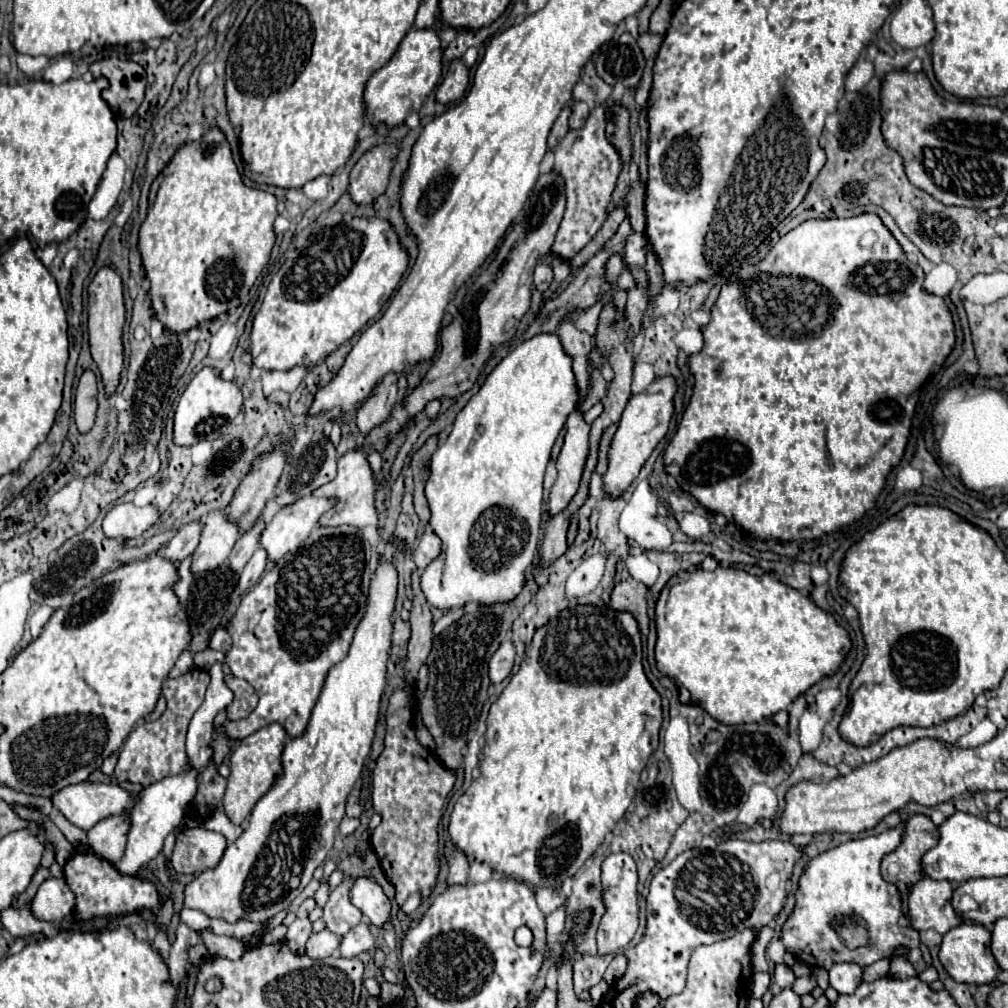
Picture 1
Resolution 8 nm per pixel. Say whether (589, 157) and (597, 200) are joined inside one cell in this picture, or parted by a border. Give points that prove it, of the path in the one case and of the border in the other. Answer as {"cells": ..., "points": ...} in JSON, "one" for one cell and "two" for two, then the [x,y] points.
{"cells":"one","points":[[584,192]]}

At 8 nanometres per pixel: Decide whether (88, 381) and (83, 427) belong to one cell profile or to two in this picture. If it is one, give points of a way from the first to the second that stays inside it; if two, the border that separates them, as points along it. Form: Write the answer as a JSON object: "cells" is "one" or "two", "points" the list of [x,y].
{"cells":"one","points":[[82,404]]}

